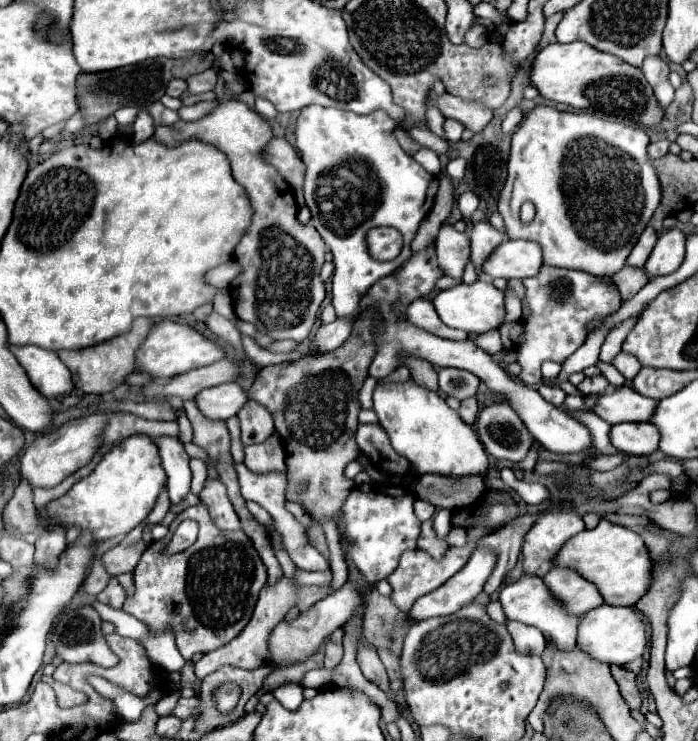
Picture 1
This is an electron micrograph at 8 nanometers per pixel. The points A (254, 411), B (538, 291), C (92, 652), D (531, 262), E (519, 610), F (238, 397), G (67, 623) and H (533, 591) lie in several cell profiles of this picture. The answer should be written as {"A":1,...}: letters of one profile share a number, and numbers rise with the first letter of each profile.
{"A":1,"B":2,"C":3,"D":4,"E":5,"F":6,"G":3,"H":5}

